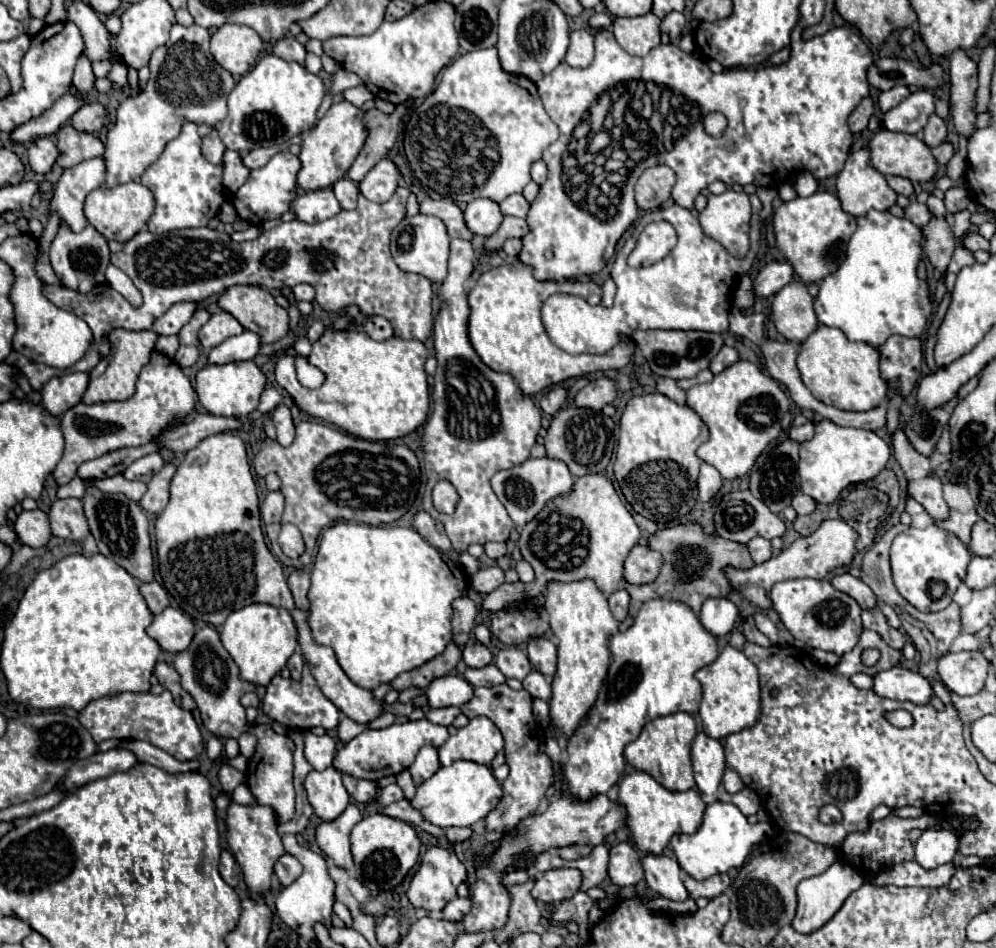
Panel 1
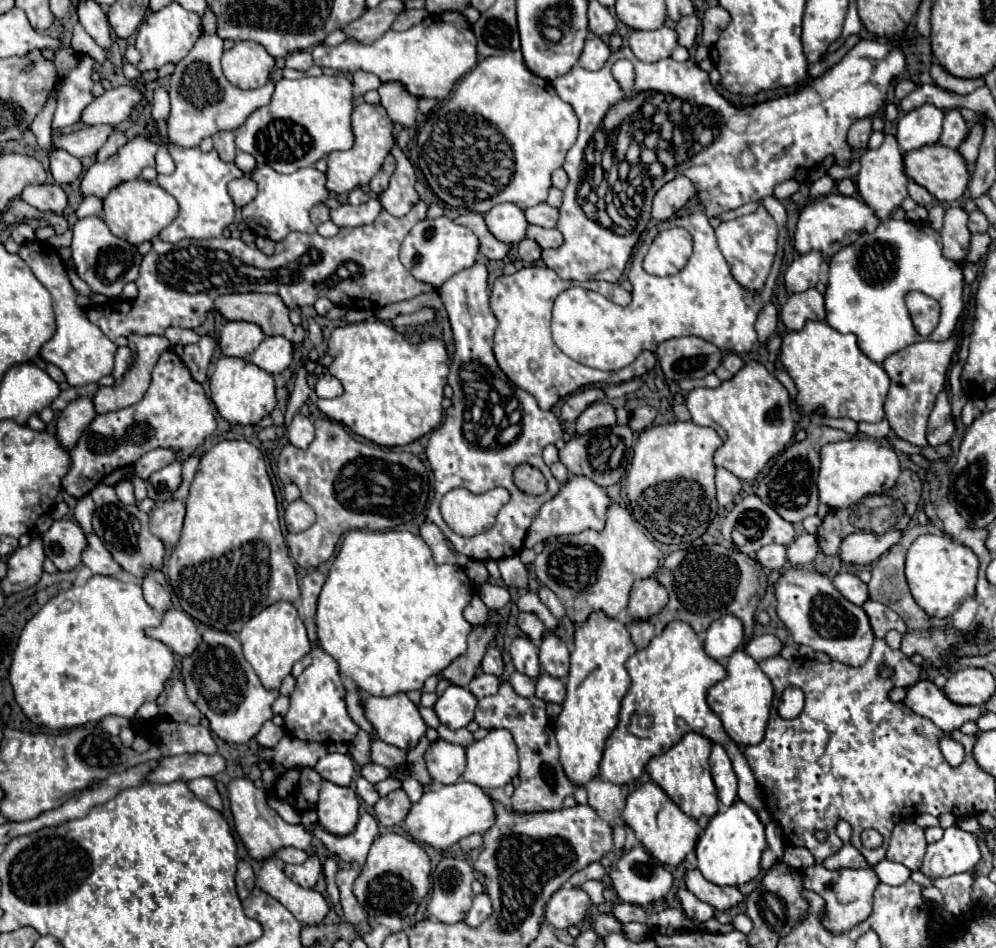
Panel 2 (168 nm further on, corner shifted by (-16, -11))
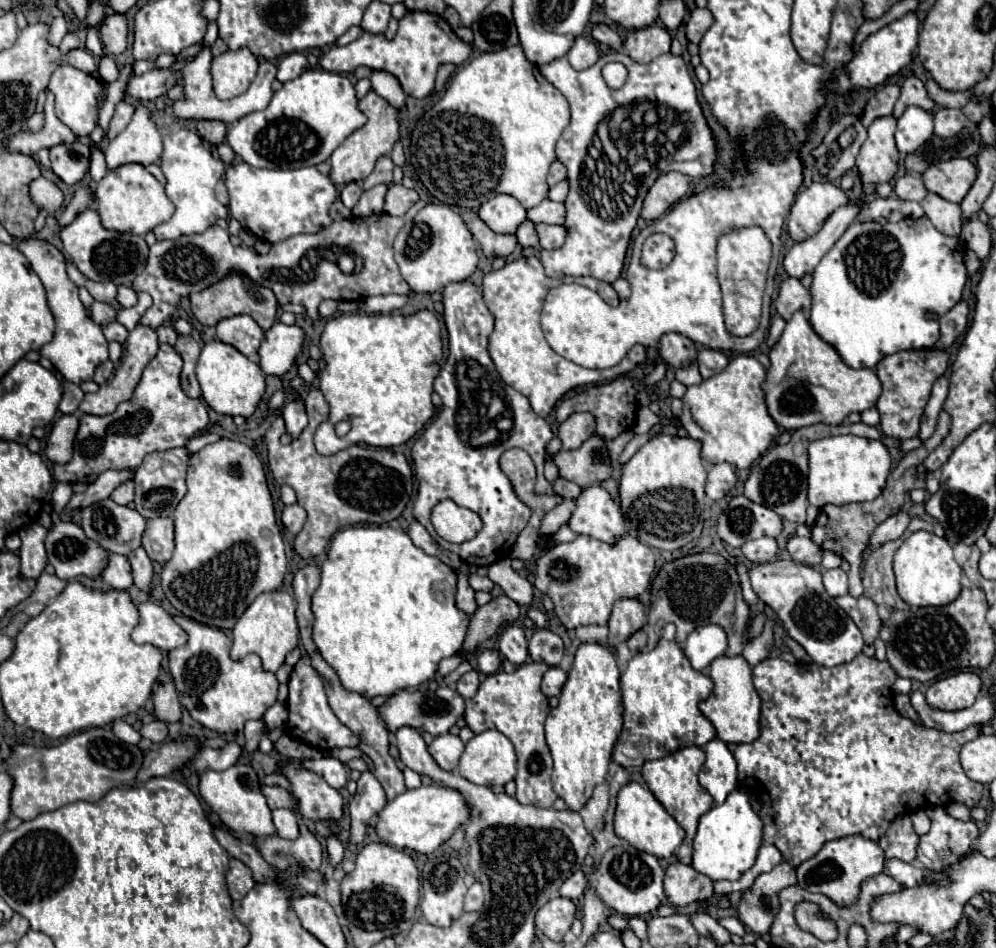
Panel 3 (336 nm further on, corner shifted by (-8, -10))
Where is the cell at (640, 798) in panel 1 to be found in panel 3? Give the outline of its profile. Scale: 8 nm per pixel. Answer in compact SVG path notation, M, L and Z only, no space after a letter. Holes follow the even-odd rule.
M628 783L618 791L614 831L618 837L626 839L638 851L650 853L654 857L664 857L664 859L668 859L676 851L676 847L684 841L684 829L662 807L662 803L652 795L652 791L640 783Z

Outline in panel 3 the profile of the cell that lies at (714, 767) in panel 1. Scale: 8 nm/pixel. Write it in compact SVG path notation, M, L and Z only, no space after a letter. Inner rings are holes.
M712 739L704 745L706 763L700 771L700 785L712 795L716 805L724 803L728 793L738 787L736 761L724 741Z

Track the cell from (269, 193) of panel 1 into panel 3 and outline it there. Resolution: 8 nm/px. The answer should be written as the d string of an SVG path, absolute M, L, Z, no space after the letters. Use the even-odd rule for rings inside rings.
M234 161L226 169L226 187L230 193L230 215L258 239L278 243L298 233L316 233L332 223L328 207L338 197L334 183L316 167L302 169L256 169L244 161Z

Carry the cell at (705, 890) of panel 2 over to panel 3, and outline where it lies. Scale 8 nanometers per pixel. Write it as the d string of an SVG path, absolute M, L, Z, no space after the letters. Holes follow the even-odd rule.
M672 863L664 875L664 891L674 905L688 905L694 901L708 901L714 897L714 883L694 871L692 865Z

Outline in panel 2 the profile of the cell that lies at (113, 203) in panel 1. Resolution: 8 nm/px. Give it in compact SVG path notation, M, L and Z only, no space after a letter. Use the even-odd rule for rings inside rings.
M142 178L118 184L104 198L102 220L108 224L108 228L114 236L120 236L134 246L156 238L158 232L162 228L166 228L176 216L178 216L176 198L172 194L168 194L164 188L160 188L156 182L148 182Z

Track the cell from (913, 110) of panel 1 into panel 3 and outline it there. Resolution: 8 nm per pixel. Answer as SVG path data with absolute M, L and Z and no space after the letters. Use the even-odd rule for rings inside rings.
M906 107L896 121L896 145L902 155L914 153L932 137L932 115L920 107Z

